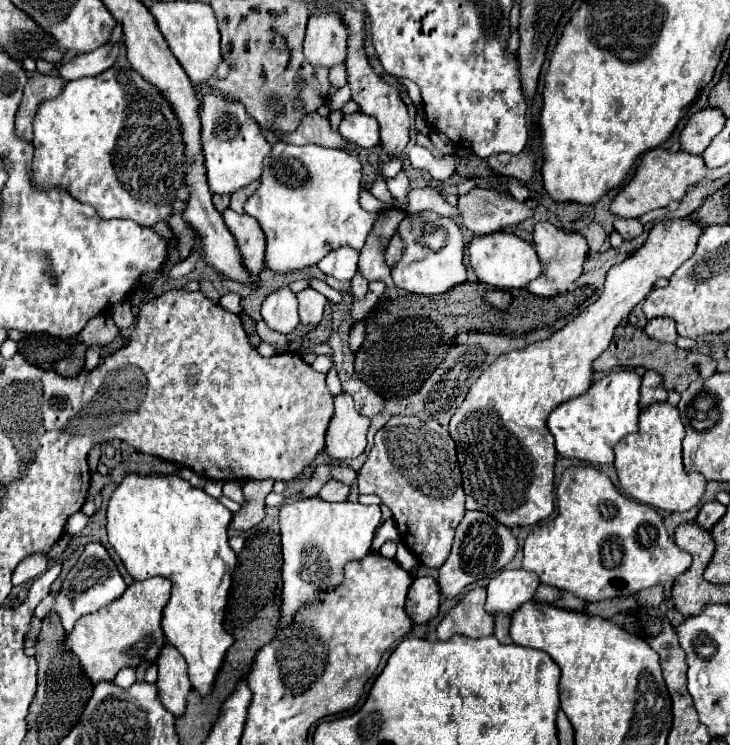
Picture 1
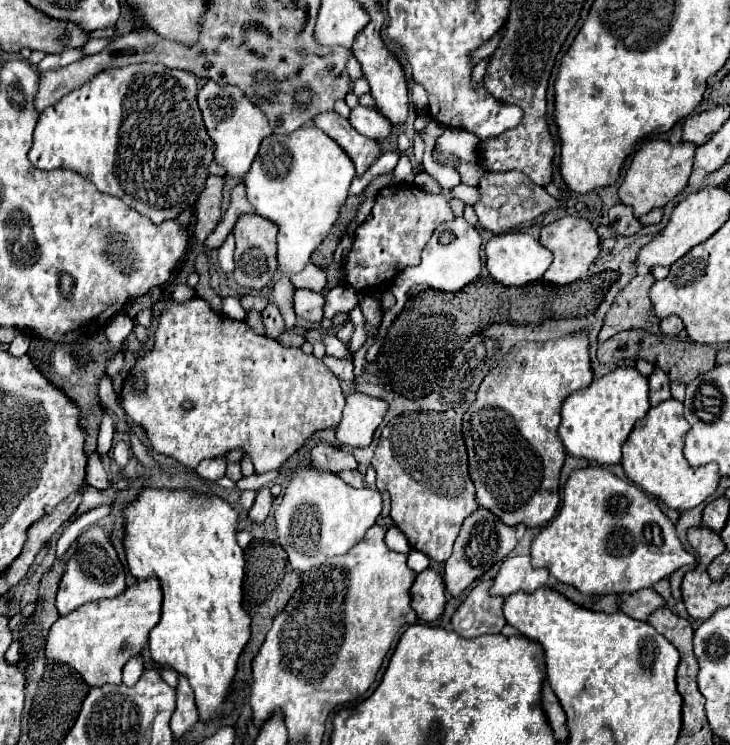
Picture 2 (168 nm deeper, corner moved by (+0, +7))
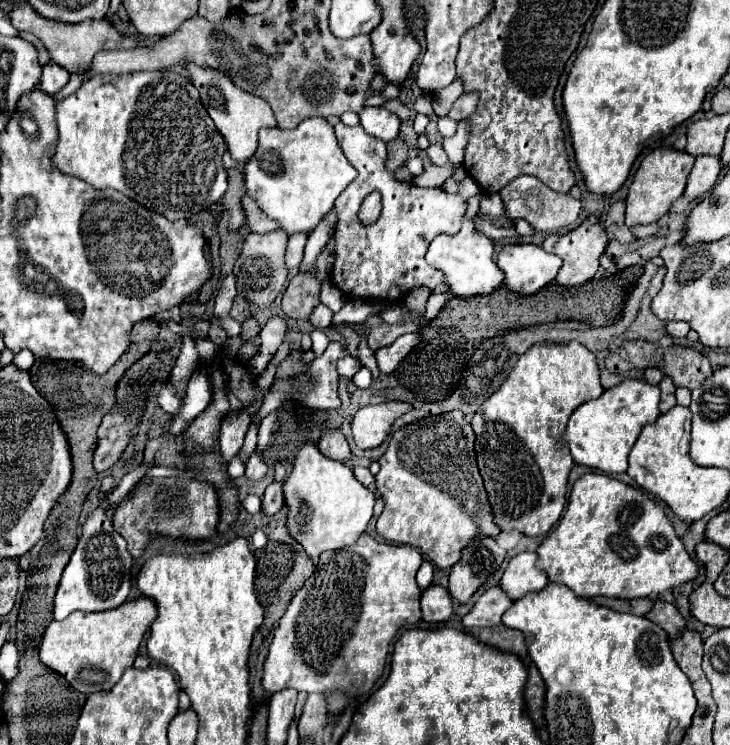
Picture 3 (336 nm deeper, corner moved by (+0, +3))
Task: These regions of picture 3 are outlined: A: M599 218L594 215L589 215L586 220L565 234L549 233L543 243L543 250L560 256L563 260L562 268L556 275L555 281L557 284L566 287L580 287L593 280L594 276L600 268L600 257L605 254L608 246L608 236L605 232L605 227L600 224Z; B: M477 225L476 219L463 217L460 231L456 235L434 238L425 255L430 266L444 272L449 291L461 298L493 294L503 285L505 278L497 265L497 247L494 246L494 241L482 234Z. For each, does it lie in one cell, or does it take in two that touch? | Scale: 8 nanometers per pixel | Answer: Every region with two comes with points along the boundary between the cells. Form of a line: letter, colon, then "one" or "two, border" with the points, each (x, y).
A: one
B: one

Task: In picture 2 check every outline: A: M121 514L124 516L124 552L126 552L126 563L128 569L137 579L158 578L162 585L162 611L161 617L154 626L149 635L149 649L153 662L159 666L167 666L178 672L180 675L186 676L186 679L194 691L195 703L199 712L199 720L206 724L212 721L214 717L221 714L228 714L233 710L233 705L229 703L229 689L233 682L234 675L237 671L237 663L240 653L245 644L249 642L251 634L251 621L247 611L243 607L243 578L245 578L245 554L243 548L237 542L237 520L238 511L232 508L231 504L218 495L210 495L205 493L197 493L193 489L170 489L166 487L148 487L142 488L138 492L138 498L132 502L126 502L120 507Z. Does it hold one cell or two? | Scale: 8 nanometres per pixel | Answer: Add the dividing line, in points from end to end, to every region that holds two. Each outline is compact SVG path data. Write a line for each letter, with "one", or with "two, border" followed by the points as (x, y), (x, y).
A: one

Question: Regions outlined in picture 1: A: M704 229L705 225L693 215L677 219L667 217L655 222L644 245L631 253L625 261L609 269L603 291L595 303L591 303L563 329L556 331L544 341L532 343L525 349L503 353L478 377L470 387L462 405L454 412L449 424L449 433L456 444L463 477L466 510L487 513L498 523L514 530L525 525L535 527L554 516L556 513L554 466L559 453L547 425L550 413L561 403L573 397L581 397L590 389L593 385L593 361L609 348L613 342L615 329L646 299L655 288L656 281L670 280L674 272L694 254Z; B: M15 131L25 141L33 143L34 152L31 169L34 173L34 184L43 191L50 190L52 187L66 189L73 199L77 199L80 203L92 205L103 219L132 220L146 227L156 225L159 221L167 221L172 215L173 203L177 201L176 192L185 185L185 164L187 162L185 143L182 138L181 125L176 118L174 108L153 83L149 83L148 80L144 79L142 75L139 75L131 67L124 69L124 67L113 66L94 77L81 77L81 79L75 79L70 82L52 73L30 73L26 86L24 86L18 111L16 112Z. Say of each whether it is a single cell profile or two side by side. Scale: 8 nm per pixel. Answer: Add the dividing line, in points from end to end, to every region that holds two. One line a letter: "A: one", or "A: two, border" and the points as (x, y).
A: one
B: two, border (68, 83), (55, 97), (45, 100), (38, 107), (33, 117), (31, 141)

